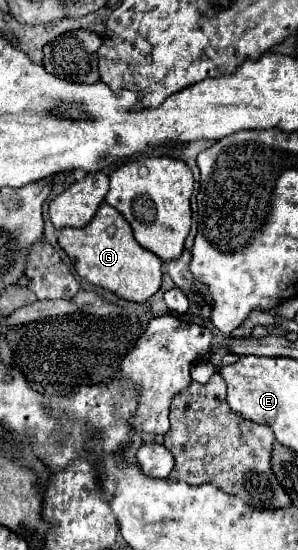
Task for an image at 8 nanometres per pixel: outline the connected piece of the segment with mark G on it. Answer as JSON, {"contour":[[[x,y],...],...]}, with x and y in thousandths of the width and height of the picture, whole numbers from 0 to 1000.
{"contour":[[[356,367],[336,371],[315,400],[282,415],[208,415],[195,444],[242,469],[255,495],[282,509],[423,545],[483,549],[544,516],[544,473],[456,440],[436,407]]]}

